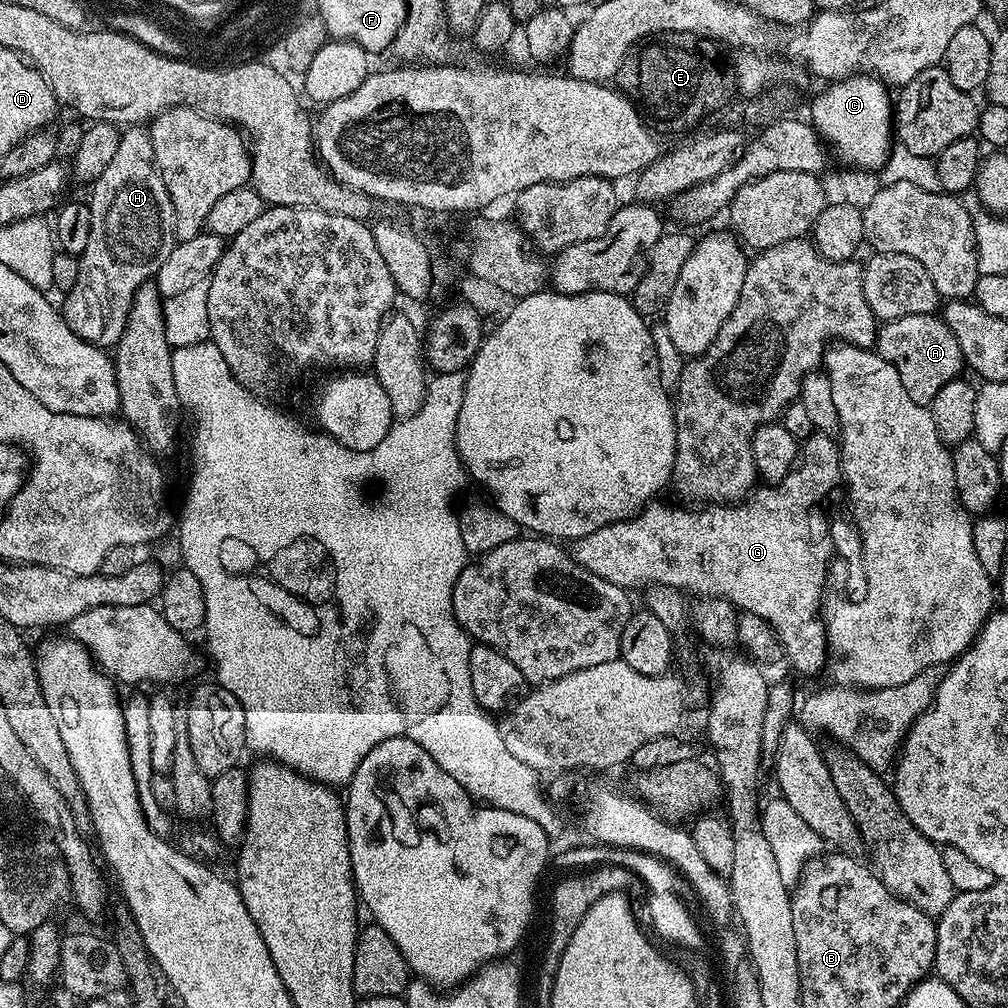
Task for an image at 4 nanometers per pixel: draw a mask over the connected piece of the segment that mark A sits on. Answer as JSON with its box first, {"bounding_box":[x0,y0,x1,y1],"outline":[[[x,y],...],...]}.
{"bounding_box":[874,314,966,406],"outline":[[[910,314],[906,318],[887,321],[879,329],[874,348],[881,358],[894,366],[894,370],[898,370],[906,394],[925,406],[931,405],[934,394],[938,394],[946,382],[957,379],[963,373],[960,371],[966,368],[958,338],[954,338],[947,322],[936,314]]]}

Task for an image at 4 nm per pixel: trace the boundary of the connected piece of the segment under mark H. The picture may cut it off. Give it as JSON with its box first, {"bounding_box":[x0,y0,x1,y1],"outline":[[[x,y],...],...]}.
{"bounding_box":[62,126,178,350],"outline":[[[128,126],[120,133],[118,150],[106,170],[91,185],[92,221],[90,222],[90,242],[79,256],[80,269],[78,282],[63,297],[62,311],[64,319],[72,326],[74,334],[86,342],[105,350],[111,349],[122,338],[130,314],[134,294],[149,283],[160,271],[178,243],[176,238],[176,211],[170,202],[166,186],[156,171],[152,157],[152,143],[147,131],[140,126]]]}

